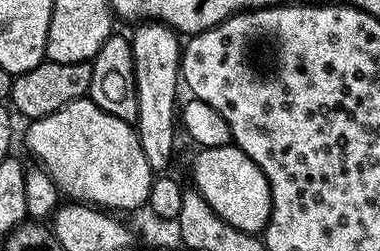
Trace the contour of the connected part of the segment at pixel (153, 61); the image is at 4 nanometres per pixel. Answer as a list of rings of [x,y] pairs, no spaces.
[[[147,21],[134,26],[135,34],[130,34],[131,50],[133,51],[133,71],[137,87],[137,119],[133,123],[135,134],[139,137],[141,151],[145,151],[145,160],[149,162],[152,174],[163,175],[171,165],[171,156],[175,153],[175,129],[177,133],[177,101],[175,96],[181,93],[181,62],[183,45],[180,34],[168,25],[158,21]]]

